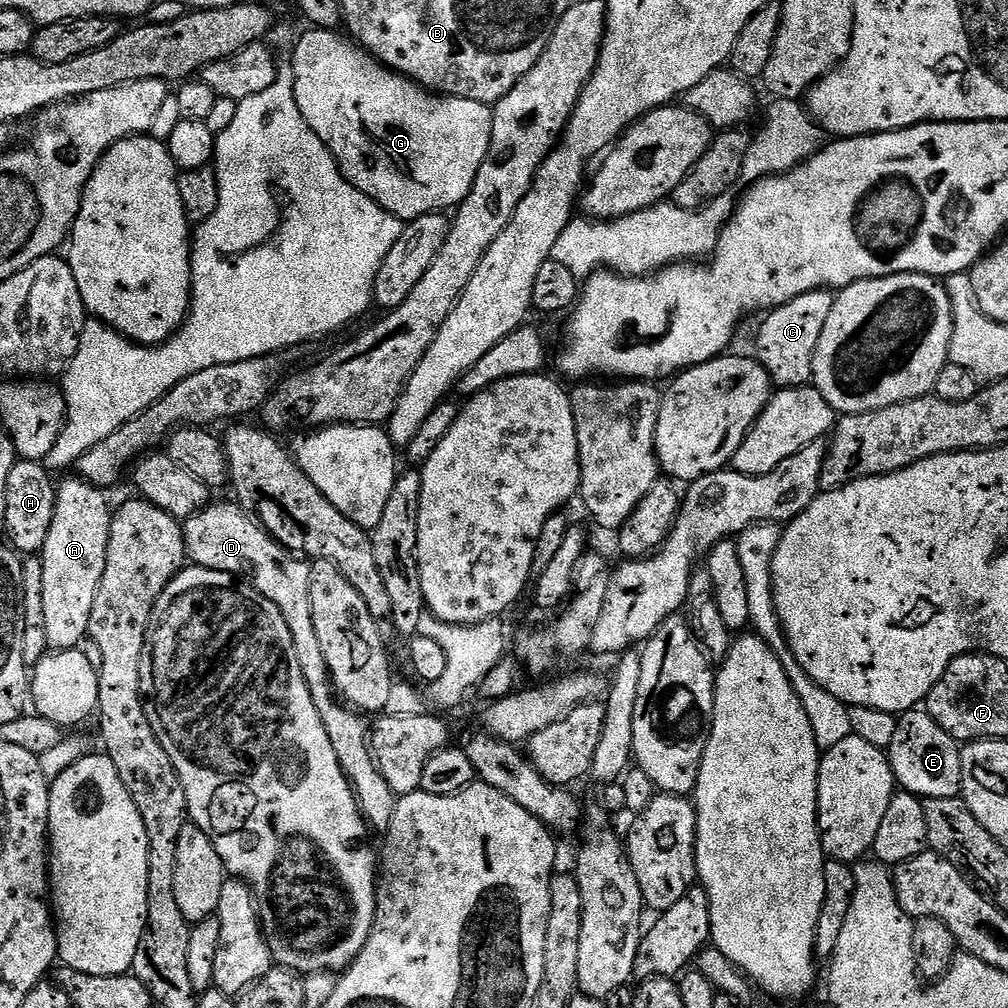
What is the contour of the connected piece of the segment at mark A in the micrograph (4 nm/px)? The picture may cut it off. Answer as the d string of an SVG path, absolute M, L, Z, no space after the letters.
M85 480L59 481L54 522L42 553L42 606L46 610L46 638L52 650L76 650L88 634L90 610L106 570L113 509L103 491Z

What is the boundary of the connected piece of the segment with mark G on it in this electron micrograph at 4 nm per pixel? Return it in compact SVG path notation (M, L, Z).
M308 30L308 33L296 44L296 53L290 57L290 63L294 70L294 98L298 102L298 110L302 110L302 118L322 138L322 142L330 150L330 154L340 167L340 173L345 176L353 186L362 194L366 194L375 204L382 206L390 214L394 214L401 222L417 220L431 212L444 212L455 209L470 194L474 186L474 178L490 150L490 134L492 133L492 108L482 102L474 102L457 96L446 96L437 94L429 89L420 87L414 80L393 72L391 68L381 64L371 52L364 51L359 44L351 39L340 37L339 31L321 32L319 30Z

